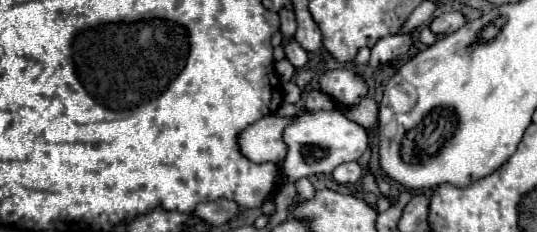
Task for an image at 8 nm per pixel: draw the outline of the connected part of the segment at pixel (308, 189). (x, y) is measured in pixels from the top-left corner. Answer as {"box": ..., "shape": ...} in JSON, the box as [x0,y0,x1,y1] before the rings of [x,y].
{"box":[295,177,315,199],"shape":[[[305,177],[295,181],[295,189],[297,189],[297,193],[301,195],[301,199],[309,199],[309,197],[313,197],[313,193],[315,193],[315,187],[313,187]]]}

